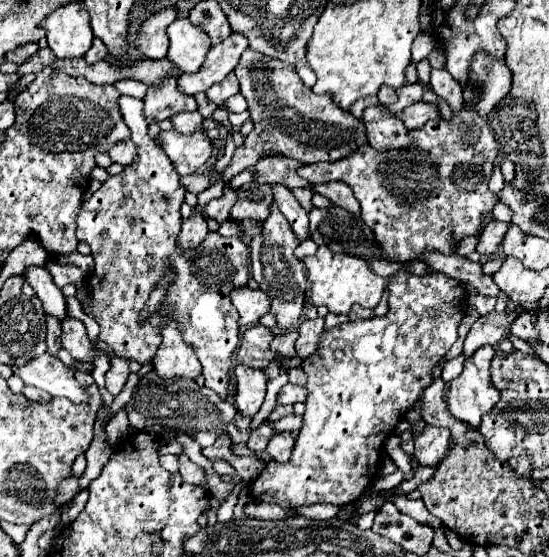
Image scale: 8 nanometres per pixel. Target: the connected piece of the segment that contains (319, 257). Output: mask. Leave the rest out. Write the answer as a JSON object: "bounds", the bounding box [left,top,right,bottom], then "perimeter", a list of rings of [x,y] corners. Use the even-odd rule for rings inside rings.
{"bounds":[304,246,386,314],"perimeter":[[[318,246],[316,254],[306,256],[304,260],[308,280],[312,280],[312,290],[310,298],[314,306],[326,306],[332,314],[348,314],[354,304],[360,304],[362,308],[376,308],[384,288],[386,280],[376,276],[368,264],[358,258],[358,256],[348,256],[348,254],[336,254],[330,248]]]}

